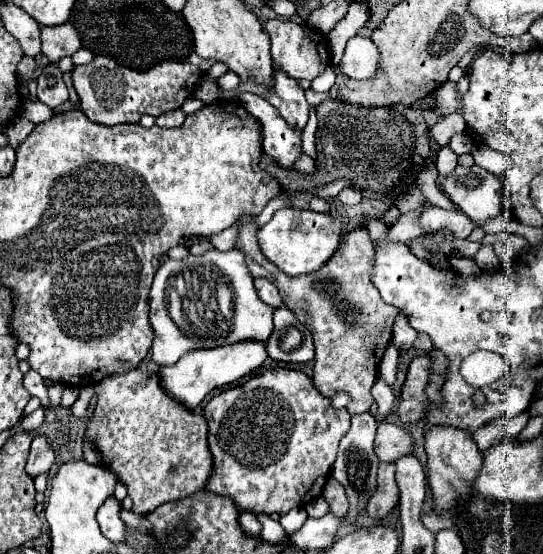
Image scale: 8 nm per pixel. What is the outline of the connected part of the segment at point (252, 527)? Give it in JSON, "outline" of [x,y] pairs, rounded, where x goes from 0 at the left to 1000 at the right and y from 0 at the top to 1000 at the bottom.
{"outline":[[[446,922],[442,926],[442,948],[446,948],[446,955],[457,962],[457,966],[468,966],[468,969],[475,969],[479,966],[479,944],[471,940],[471,933],[460,926],[460,922]]]}

